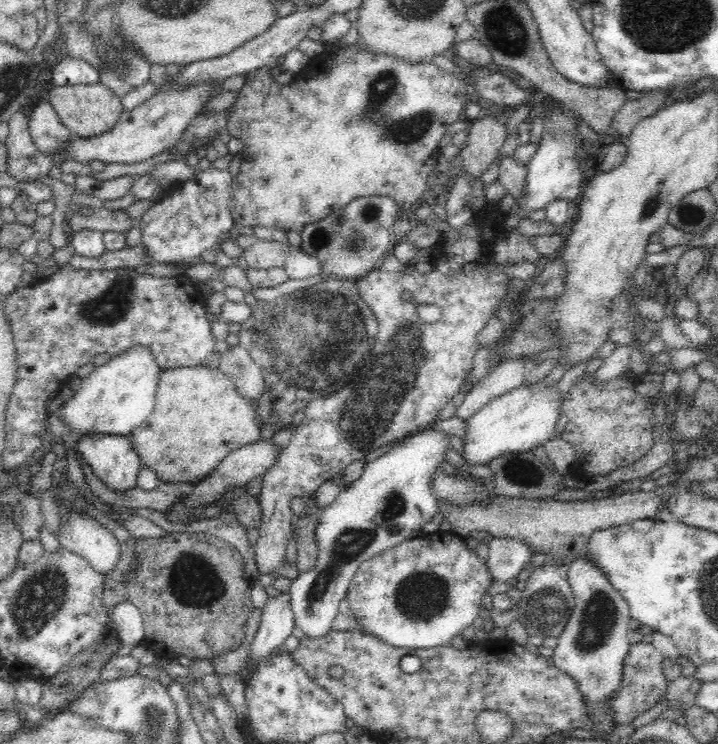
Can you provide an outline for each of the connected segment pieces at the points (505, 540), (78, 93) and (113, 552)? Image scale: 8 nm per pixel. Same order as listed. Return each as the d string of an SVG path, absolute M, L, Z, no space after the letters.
M494 537L488 543L487 567L494 580L508 584L510 578L530 561L531 552L526 543L510 537Z
M77 84L51 86L46 89L45 97L57 112L62 124L78 137L98 136L112 130L122 114L121 97L103 84Z
M80 512L60 514L59 542L61 548L79 554L85 558L92 568L100 574L108 574L121 555L120 543L111 531L106 529L101 523L90 516L82 516Z

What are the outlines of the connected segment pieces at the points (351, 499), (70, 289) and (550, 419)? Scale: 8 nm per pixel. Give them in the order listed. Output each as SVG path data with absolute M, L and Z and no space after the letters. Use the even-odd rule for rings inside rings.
M424 428L422 432L411 433L398 445L390 448L377 459L367 462L360 478L349 487L340 491L336 500L324 508L316 524L316 543L318 543L317 561L312 570L301 572L291 579L288 591L280 592L266 600L261 612L261 621L250 644L248 668L256 668L271 651L280 646L295 626L302 629L306 638L316 640L332 630L332 621L338 614L338 604L347 595L349 584L357 568L365 560L379 555L383 550L392 548L405 540L412 539L414 532L422 529L424 524L432 521L439 512L439 500L434 497L430 482L432 476L440 471L450 442L444 431Z
M66 265L57 271L52 276L48 278L38 280L35 283L28 285L26 288L17 288L12 294L8 294L8 298L2 303L2 310L8 323L10 323L10 331L12 331L12 337L14 337L14 344L16 349L16 359L17 359L17 380L14 384L10 400L8 400L8 406L6 408L6 414L4 418L6 424L4 424L5 432L5 448L1 458L3 467L5 469L14 468L18 464L24 464L27 460L32 459L32 454L41 448L42 440L44 437L49 435L46 432L46 402L50 398L50 394L56 390L56 385L58 382L64 379L68 379L78 371L79 367L83 367L87 363L90 363L93 355L110 354L110 356L119 355L124 351L127 351L132 347L148 347L154 355L156 363L160 366L161 370L180 368L180 367L194 367L200 365L209 356L212 351L216 349L217 340L212 335L211 321L208 319L208 314L202 314L202 296L198 292L196 286L192 286L192 282L188 278L188 290L182 290L181 278L156 278L143 273L142 270L123 270L122 268L116 268L115 270L81 270L74 269L72 266Z
M538 382L531 385L520 385L493 398L466 420L466 436L464 436L463 459L472 466L488 464L490 460L505 452L528 452L535 446L545 443L556 430L556 422L560 418L560 397L556 395L556 385L544 385Z

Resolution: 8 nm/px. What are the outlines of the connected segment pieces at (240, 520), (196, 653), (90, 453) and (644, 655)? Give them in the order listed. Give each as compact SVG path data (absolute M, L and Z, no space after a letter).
M246 486L232 487L216 501L216 505L224 513L234 511L234 518L237 521L230 525L238 524L248 531L259 528L261 524L262 515L258 497L248 495Z
M207 532L168 533L162 537L135 539L135 553L141 557L133 579L128 581L125 600L140 611L145 630L141 644L160 658L182 655L209 661L240 648L252 599L238 549Z
M87 434L78 439L77 450L82 461L90 465L96 477L106 483L112 491L121 493L136 487L136 477L142 463L136 449L132 447L130 436Z
M645 641L631 644L623 662L623 677L619 687L612 693L610 710L618 725L628 725L646 710L653 708L666 696L667 681L662 673L664 657L652 644Z

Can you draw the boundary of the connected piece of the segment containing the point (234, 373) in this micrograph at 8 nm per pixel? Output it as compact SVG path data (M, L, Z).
M238 344L221 353L221 359L219 370L234 379L238 395L256 403L264 392L265 380L251 354Z

